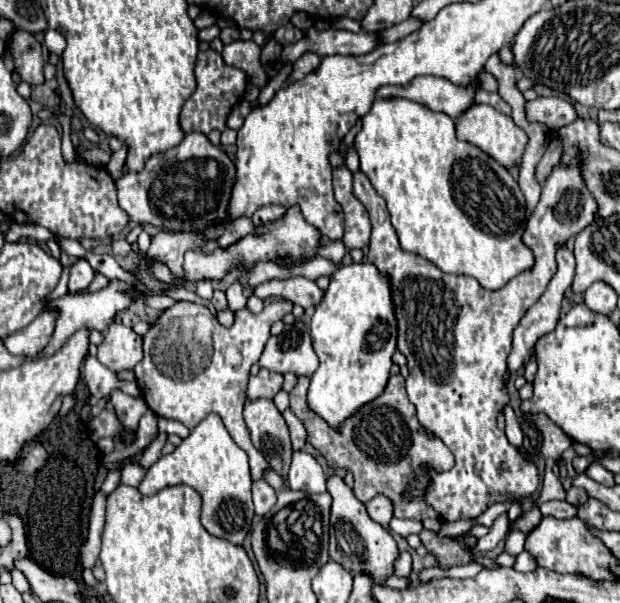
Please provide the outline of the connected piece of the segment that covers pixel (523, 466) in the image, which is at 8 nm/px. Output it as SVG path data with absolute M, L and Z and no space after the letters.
M576 164L570 168L556 166L548 176L548 180L544 182L542 198L532 216L528 218L522 234L522 242L534 254L534 266L520 272L500 290L484 290L472 276L446 274L426 258L420 258L418 254L412 252L404 252L400 248L384 200L376 194L370 180L362 172L354 174L354 196L364 204L372 222L368 262L376 264L382 272L388 272L392 280L392 296L398 320L398 350L408 358L408 370L410 370L410 376L406 378L408 398L416 406L418 422L426 430L442 438L442 442L452 450L456 458L454 468L446 472L438 472L434 468L422 470L430 480L430 484L424 488L422 494L424 502L432 506L444 522L458 522L464 518L468 520L478 518L488 510L488 506L496 502L522 502L526 498L532 498L540 486L538 466L528 454L524 454L520 448L508 442L504 430L496 426L496 416L510 402L508 390L504 386L504 372L512 348L512 332L520 322L520 318L524 316L524 312L544 294L550 278L554 276L558 248L566 246L568 238L582 232L596 216L596 200L592 200L592 194L588 192L584 180L580 180Z

